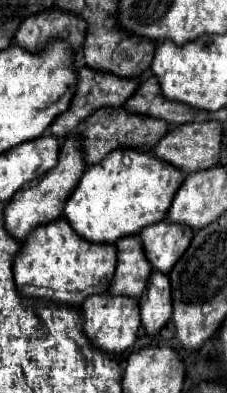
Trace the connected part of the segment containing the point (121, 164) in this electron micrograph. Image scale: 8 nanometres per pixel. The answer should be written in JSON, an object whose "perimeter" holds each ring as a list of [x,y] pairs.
{"perimeter":[[[111,152],[103,164],[87,166],[77,188],[65,202],[63,216],[81,238],[95,244],[115,244],[125,236],[139,234],[149,224],[165,220],[183,178],[181,170],[157,160],[149,152]]]}

